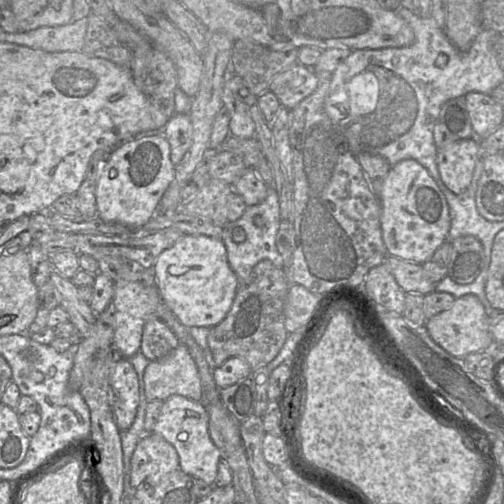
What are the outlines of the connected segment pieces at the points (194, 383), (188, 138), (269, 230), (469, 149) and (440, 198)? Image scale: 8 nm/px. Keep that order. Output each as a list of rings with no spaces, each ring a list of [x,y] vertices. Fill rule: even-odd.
[[[180,344],[166,356],[147,364],[143,371],[142,393],[143,399],[147,401],[163,401],[172,395],[182,395],[195,401],[202,400],[202,385],[198,368],[185,345]]]
[[[187,113],[175,114],[160,131],[172,148],[172,163],[177,164],[193,143],[193,127]]]
[[[271,189],[263,201],[247,206],[239,219],[223,226],[221,240],[226,247],[228,263],[239,282],[245,280],[254,266],[263,260],[269,260],[277,266],[284,265],[284,260],[276,246],[279,225],[279,196]]]
[[[476,136],[438,148],[436,161],[443,184],[454,194],[464,192],[471,183],[480,157],[483,157],[483,151]]]
[[[413,159],[391,165],[377,195],[381,203],[382,238],[388,255],[418,264],[428,261],[446,241],[451,224],[447,199],[428,170]]]

